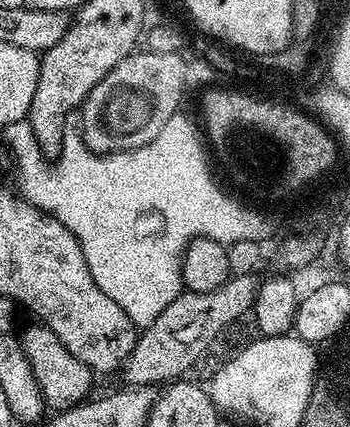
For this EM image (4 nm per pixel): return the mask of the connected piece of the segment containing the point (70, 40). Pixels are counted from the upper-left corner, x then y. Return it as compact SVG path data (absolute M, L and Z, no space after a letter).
M82 19L80 25L72 23L56 45L41 52L40 81L36 85L36 97L32 97L28 122L43 155L54 157L61 151L62 139L68 133L66 111L73 107L75 110L86 94L134 50L131 43L118 43L116 29L104 31L104 25L96 27L88 19Z

